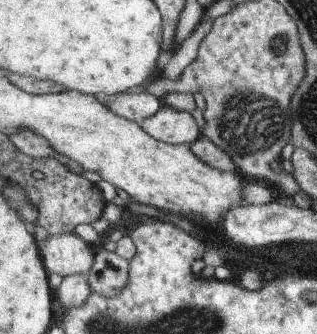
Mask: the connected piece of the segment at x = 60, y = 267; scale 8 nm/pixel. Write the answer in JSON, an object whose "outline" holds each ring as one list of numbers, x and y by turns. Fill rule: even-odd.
{"outline":[[63,233,41,241,45,268,49,274,59,274,63,278,71,275,91,274,99,256,93,254,91,244,84,242,76,233]]}

